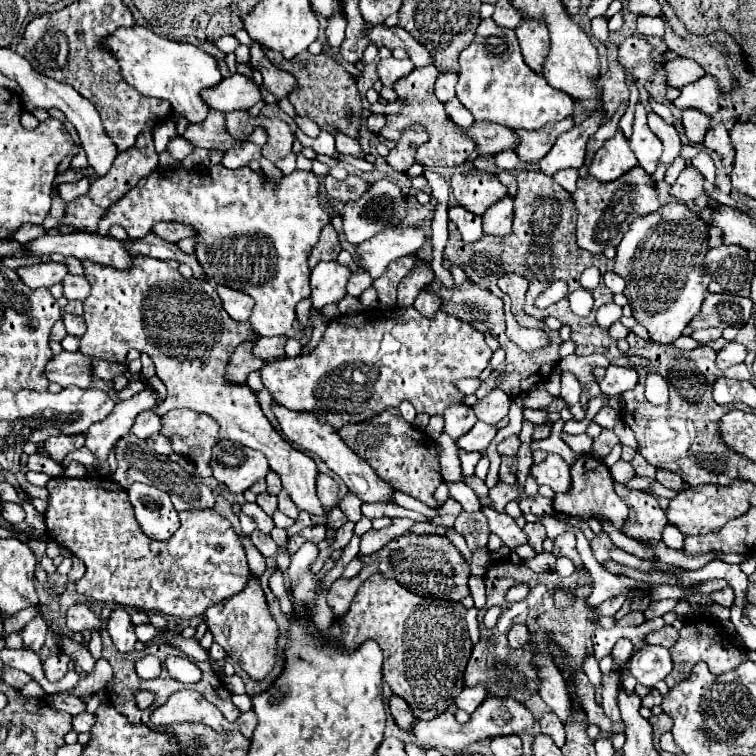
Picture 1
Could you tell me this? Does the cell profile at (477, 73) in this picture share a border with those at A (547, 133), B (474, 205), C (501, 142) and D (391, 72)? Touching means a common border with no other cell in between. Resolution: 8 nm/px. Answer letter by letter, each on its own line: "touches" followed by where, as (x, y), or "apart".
A: touches (543, 125)
B: apart
C: touches (495, 122)
D: apart

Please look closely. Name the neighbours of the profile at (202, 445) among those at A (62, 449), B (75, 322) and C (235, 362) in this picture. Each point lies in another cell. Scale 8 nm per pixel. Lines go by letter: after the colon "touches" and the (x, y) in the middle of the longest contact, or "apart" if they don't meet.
A: apart
B: apart
C: apart

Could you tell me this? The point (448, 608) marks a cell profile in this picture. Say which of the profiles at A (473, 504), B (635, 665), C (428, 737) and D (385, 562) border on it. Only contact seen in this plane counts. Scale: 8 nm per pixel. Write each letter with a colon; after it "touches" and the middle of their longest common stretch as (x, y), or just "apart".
A: apart
B: apart
C: touches (433, 717)
D: touches (401, 586)

